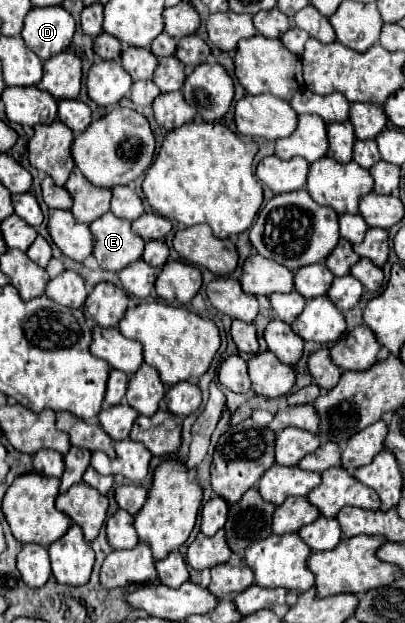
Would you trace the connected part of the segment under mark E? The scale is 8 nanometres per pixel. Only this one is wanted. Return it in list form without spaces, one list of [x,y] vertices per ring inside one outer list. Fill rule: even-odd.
[[[113,212],[91,222],[93,256],[103,270],[123,270],[143,256],[145,240],[131,230],[131,222],[117,218]]]

